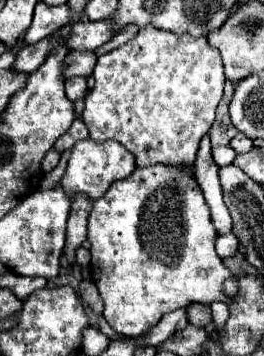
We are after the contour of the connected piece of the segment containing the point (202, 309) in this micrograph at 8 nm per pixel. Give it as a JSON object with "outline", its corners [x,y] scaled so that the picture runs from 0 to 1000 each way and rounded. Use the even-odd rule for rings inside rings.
{"outline":[[[739,851],[739,857],[708,862],[708,890],[716,890],[723,913],[739,913],[739,919],[784,919],[792,902],[799,902],[799,874],[792,874],[792,862]]]}

